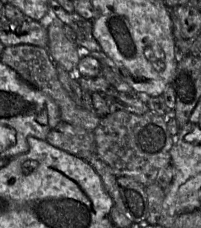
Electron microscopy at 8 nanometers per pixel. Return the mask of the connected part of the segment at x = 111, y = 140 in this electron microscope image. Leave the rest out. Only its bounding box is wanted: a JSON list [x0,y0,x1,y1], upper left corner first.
[93,110,175,186]

